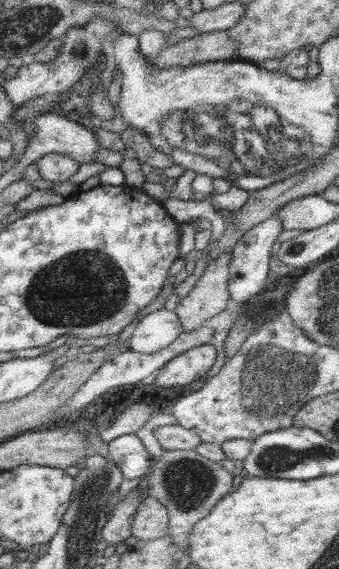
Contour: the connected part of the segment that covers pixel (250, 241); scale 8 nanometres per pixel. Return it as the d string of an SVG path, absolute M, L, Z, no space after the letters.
M271 214L265 221L245 232L241 239L235 244L231 253L229 263L229 283L227 285L231 302L238 305L245 305L247 300L255 297L261 290L271 286L267 275L269 275L269 255L271 247L277 242L277 237L283 231L283 220L275 214Z

